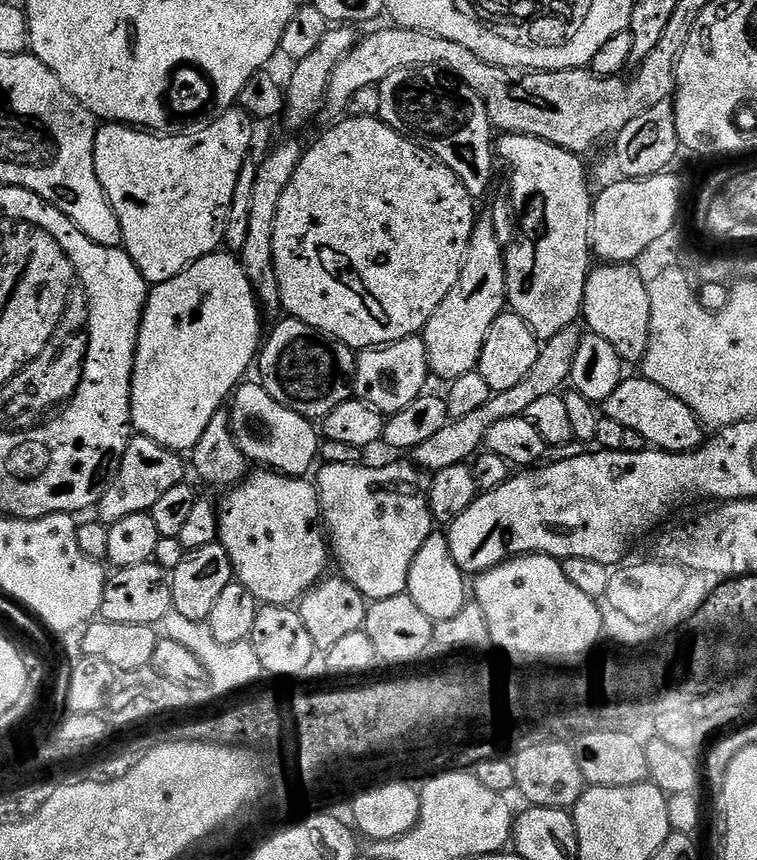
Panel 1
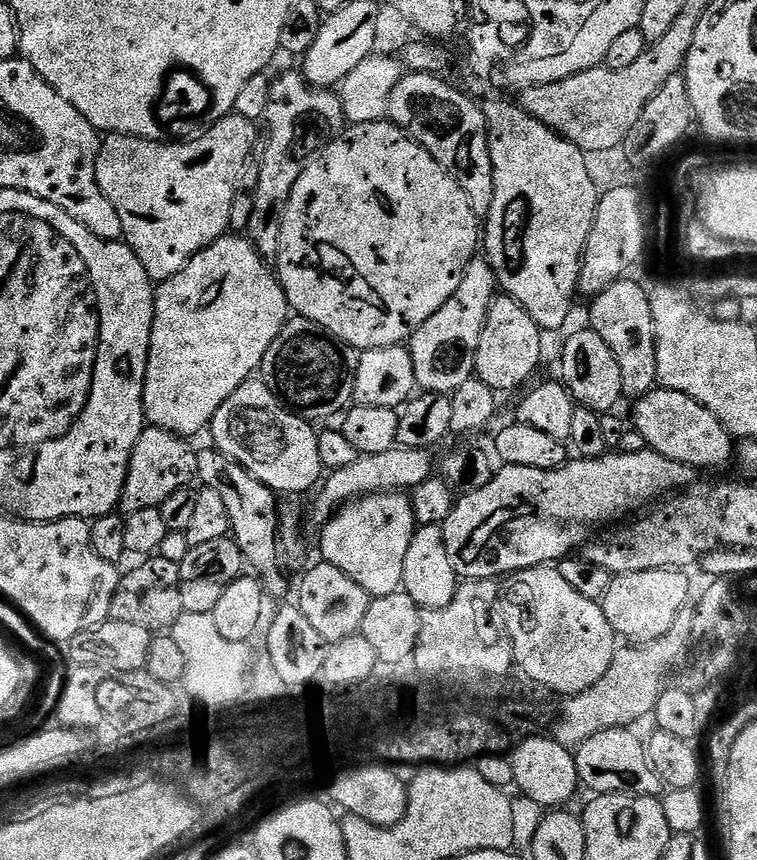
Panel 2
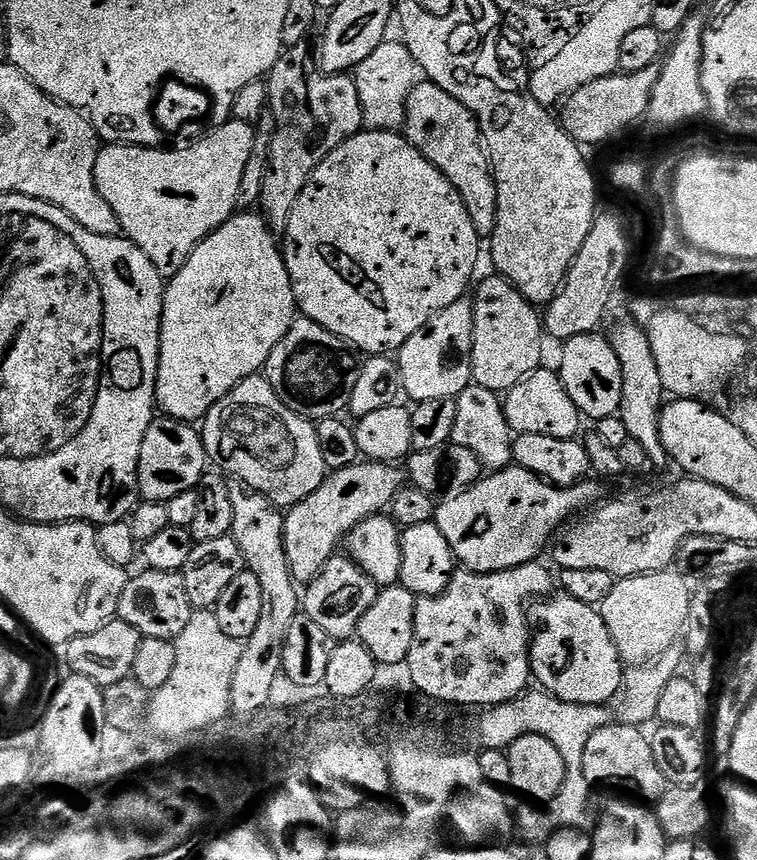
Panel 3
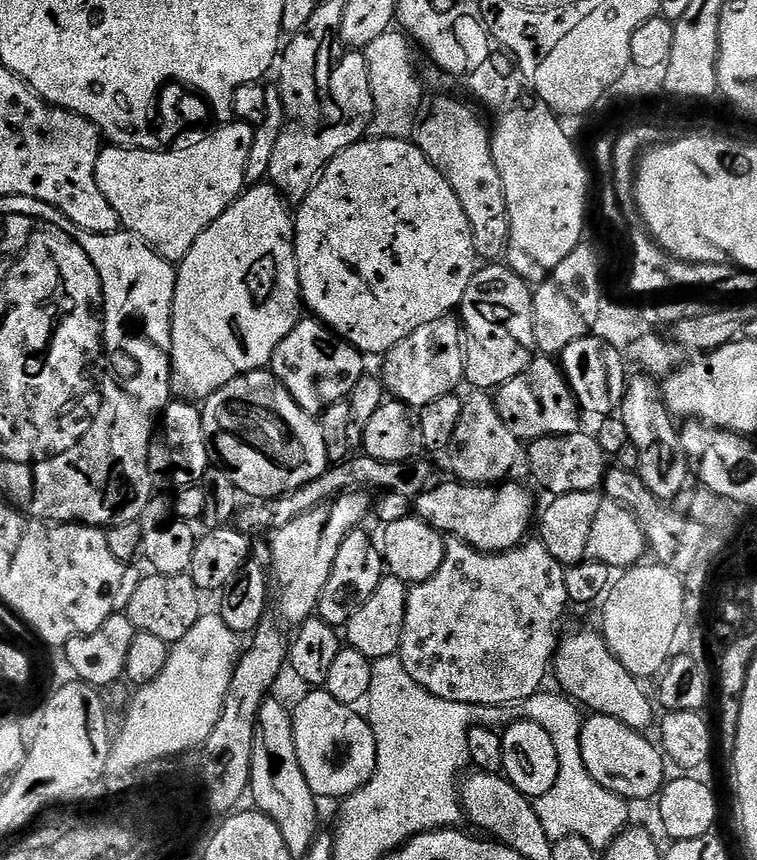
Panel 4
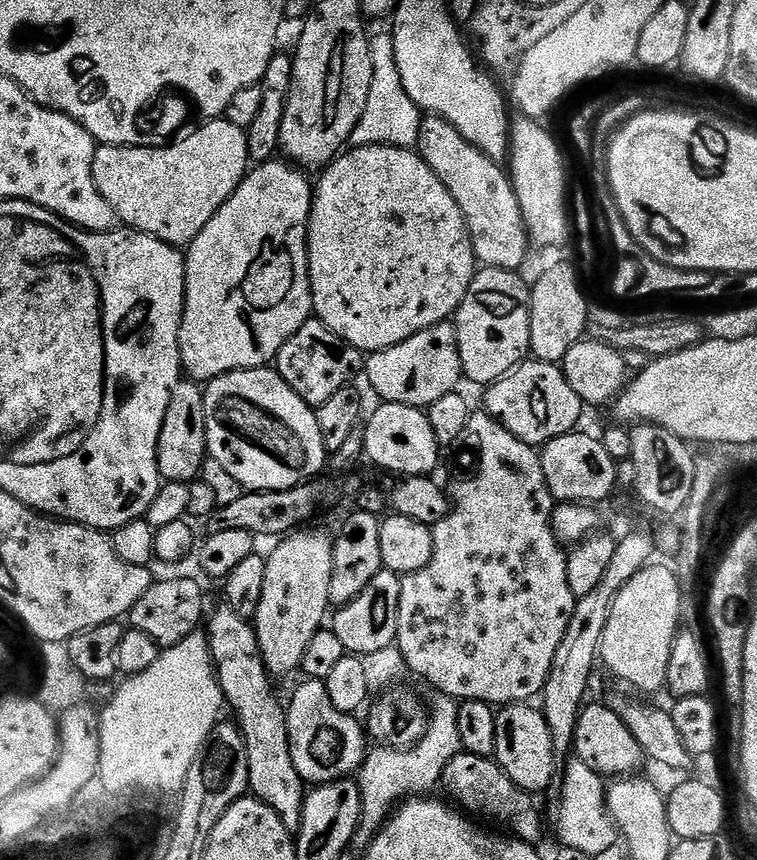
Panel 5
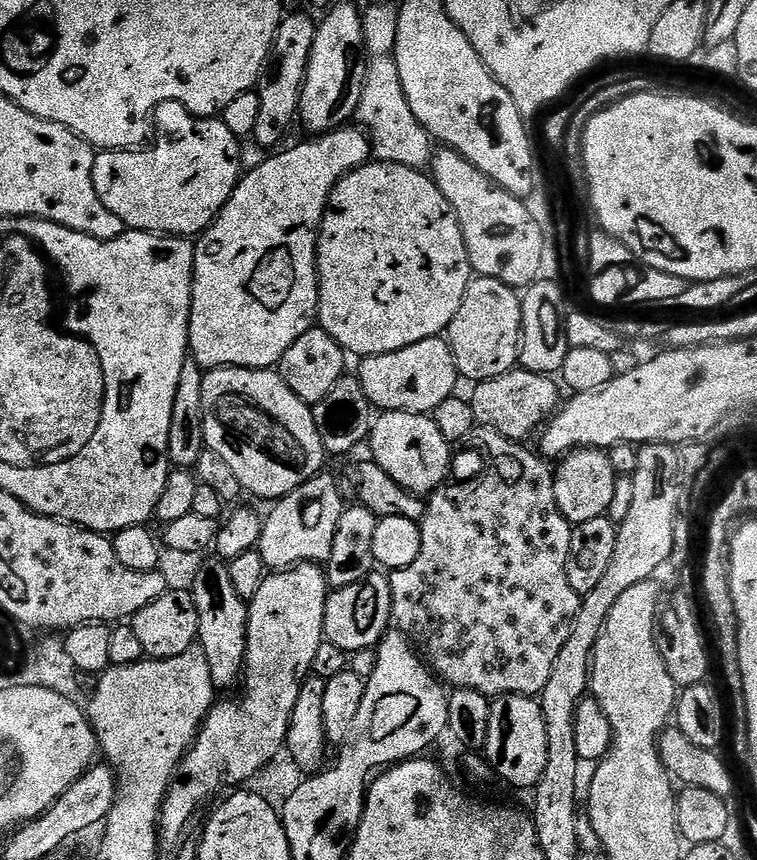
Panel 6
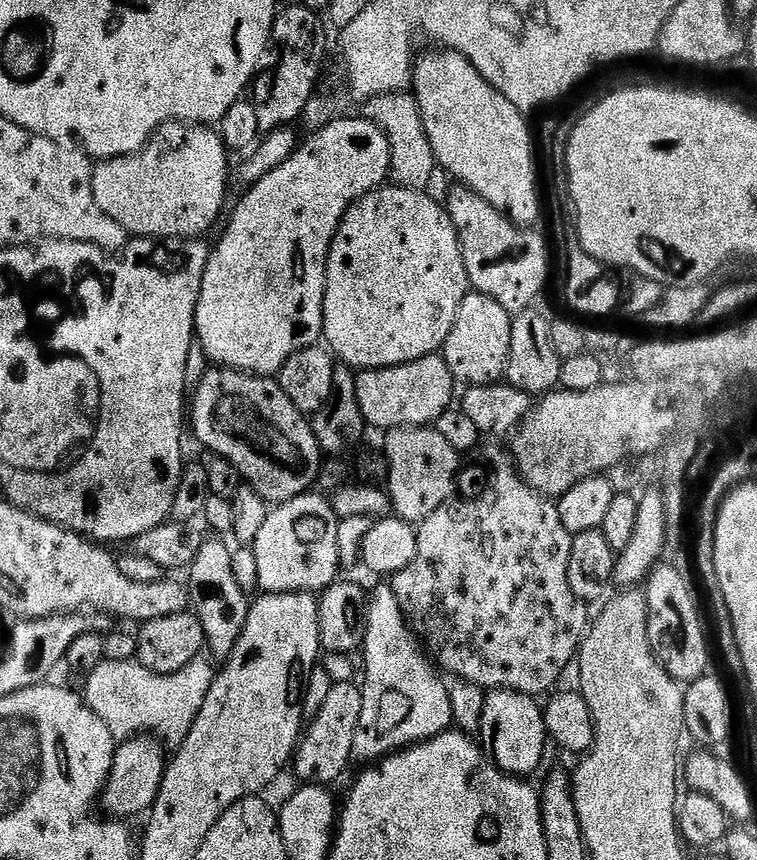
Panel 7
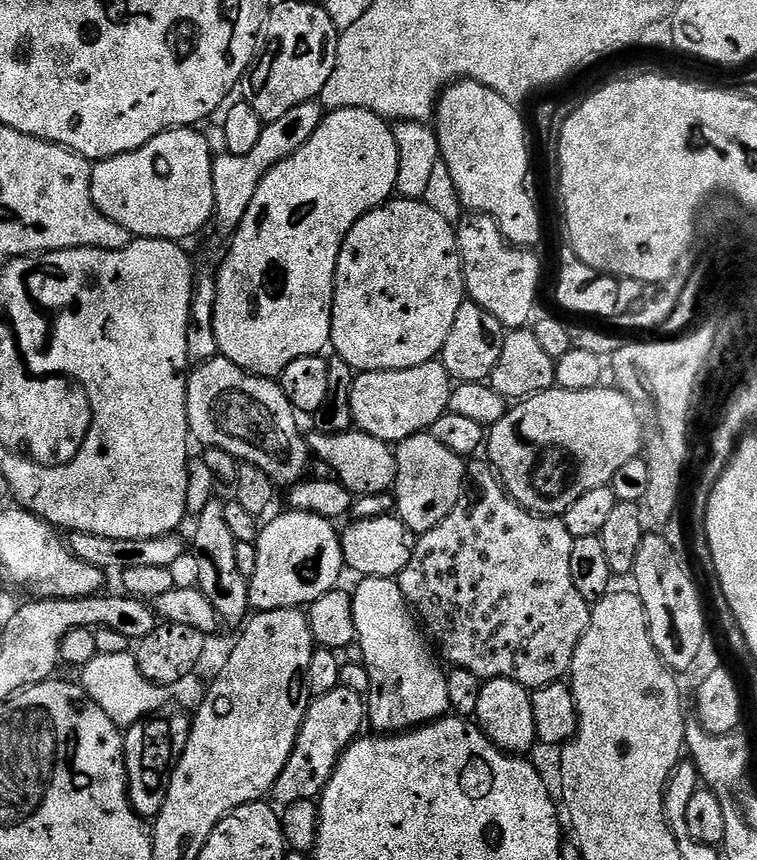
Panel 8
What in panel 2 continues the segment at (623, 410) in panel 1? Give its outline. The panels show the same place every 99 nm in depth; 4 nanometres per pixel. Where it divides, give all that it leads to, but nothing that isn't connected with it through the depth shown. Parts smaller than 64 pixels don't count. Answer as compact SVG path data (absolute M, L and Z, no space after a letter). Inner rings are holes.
M657 386L641 396L631 407L631 427L638 434L642 434L642 438L646 438L651 451L676 460L680 464L688 464L697 470L724 468L731 462L732 456L734 460L732 433L724 427L721 420L710 414L710 410L706 410L706 406L694 402L694 398L678 390Z

